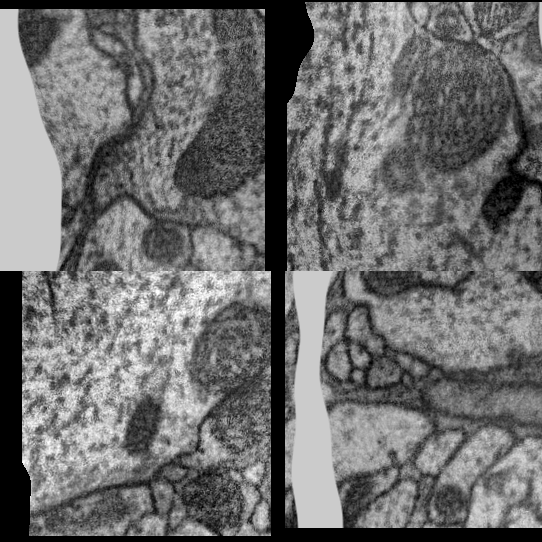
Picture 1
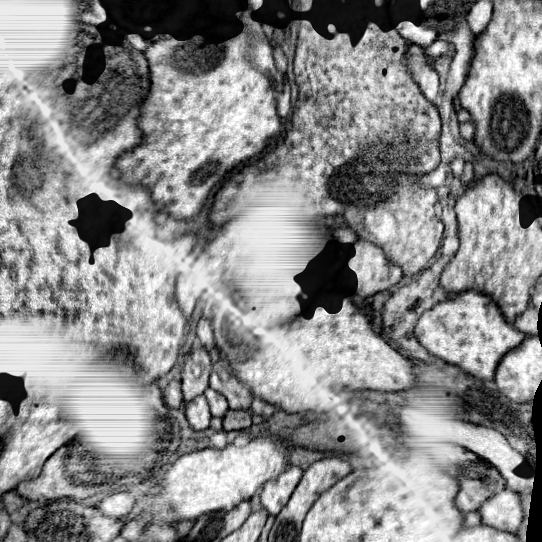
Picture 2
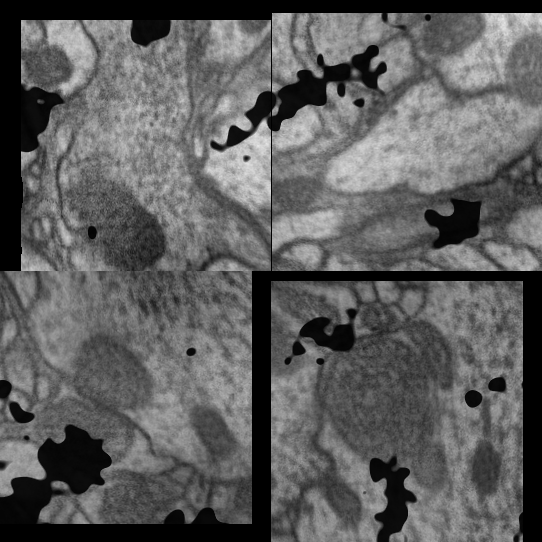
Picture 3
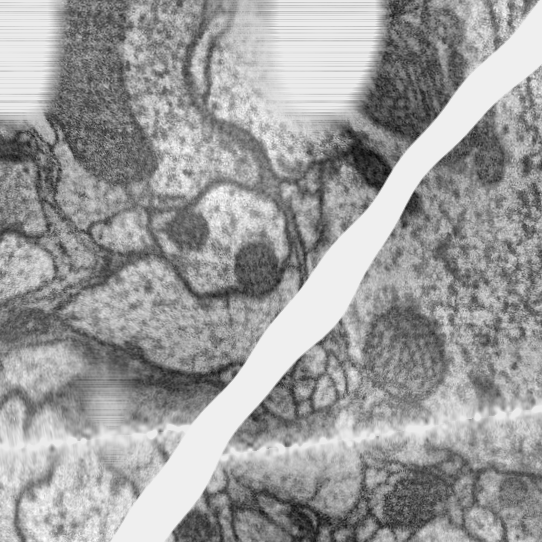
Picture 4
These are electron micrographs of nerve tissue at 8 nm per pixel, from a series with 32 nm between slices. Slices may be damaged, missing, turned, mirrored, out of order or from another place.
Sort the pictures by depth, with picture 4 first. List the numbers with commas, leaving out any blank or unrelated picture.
4, 1, 3, 2

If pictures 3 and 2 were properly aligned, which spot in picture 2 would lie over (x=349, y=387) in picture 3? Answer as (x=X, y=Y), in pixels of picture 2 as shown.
(x=111, y=81)

